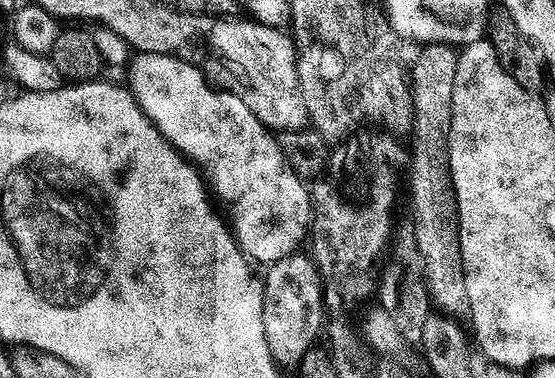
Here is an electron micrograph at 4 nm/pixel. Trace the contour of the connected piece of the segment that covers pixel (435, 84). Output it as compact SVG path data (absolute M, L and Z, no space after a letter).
M432 42L424 45L423 50L409 66L411 99L415 115L409 135L411 154L410 170L414 173L415 222L419 246L426 259L426 283L431 305L438 313L456 320L467 320L471 317L469 308L469 291L465 285L465 272L461 260L461 240L459 239L459 213L455 207L455 190L451 187L451 169L447 166L447 141L451 131L451 105L453 104L453 76L457 72L459 54L454 45Z

